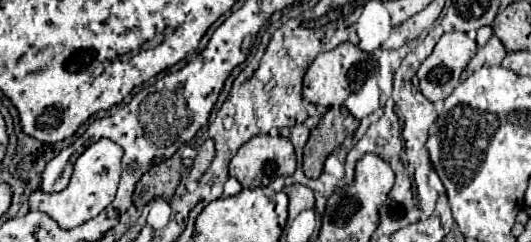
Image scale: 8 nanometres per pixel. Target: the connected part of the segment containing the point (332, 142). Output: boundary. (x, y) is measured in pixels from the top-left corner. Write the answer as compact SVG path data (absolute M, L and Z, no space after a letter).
M331 108L321 116L321 124L313 128L313 136L309 136L303 150L303 172L309 178L319 178L323 172L325 158L343 144L349 130L357 128L359 120L355 120L347 108Z

